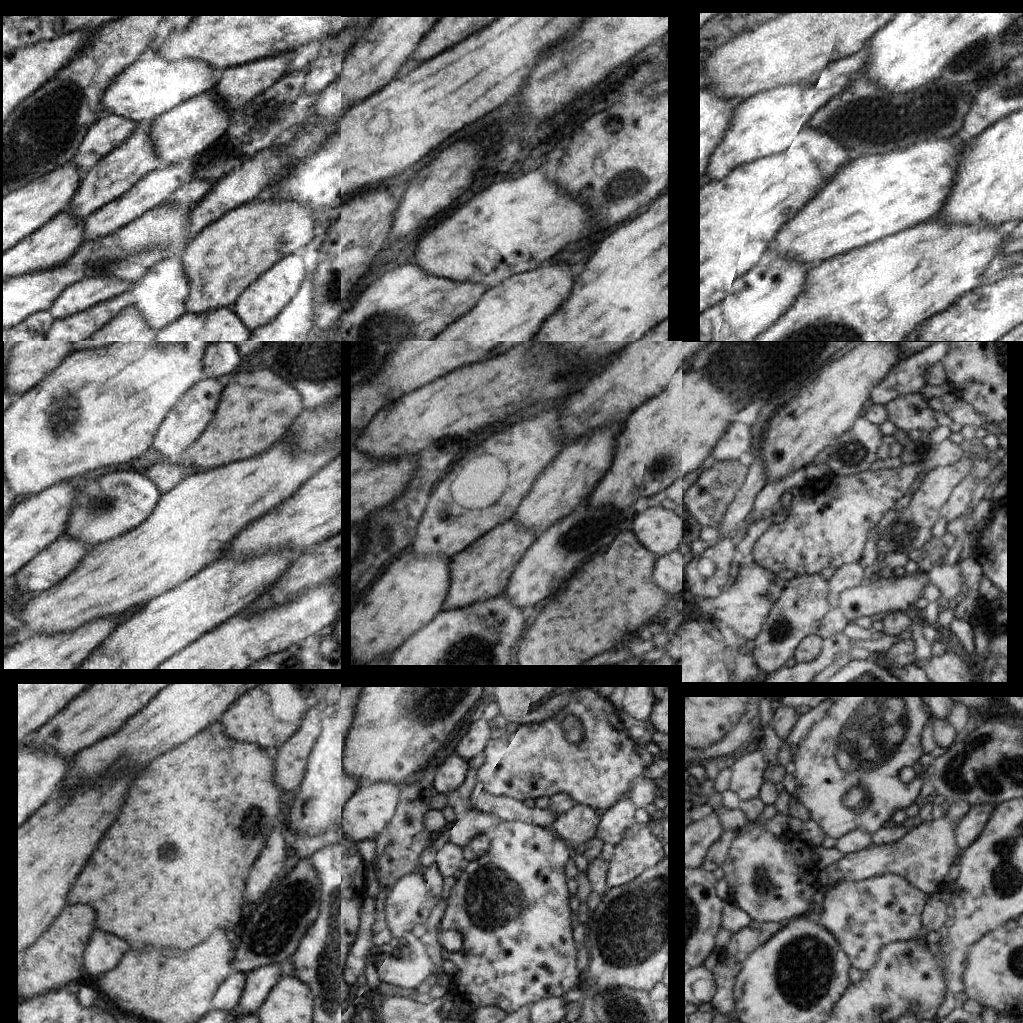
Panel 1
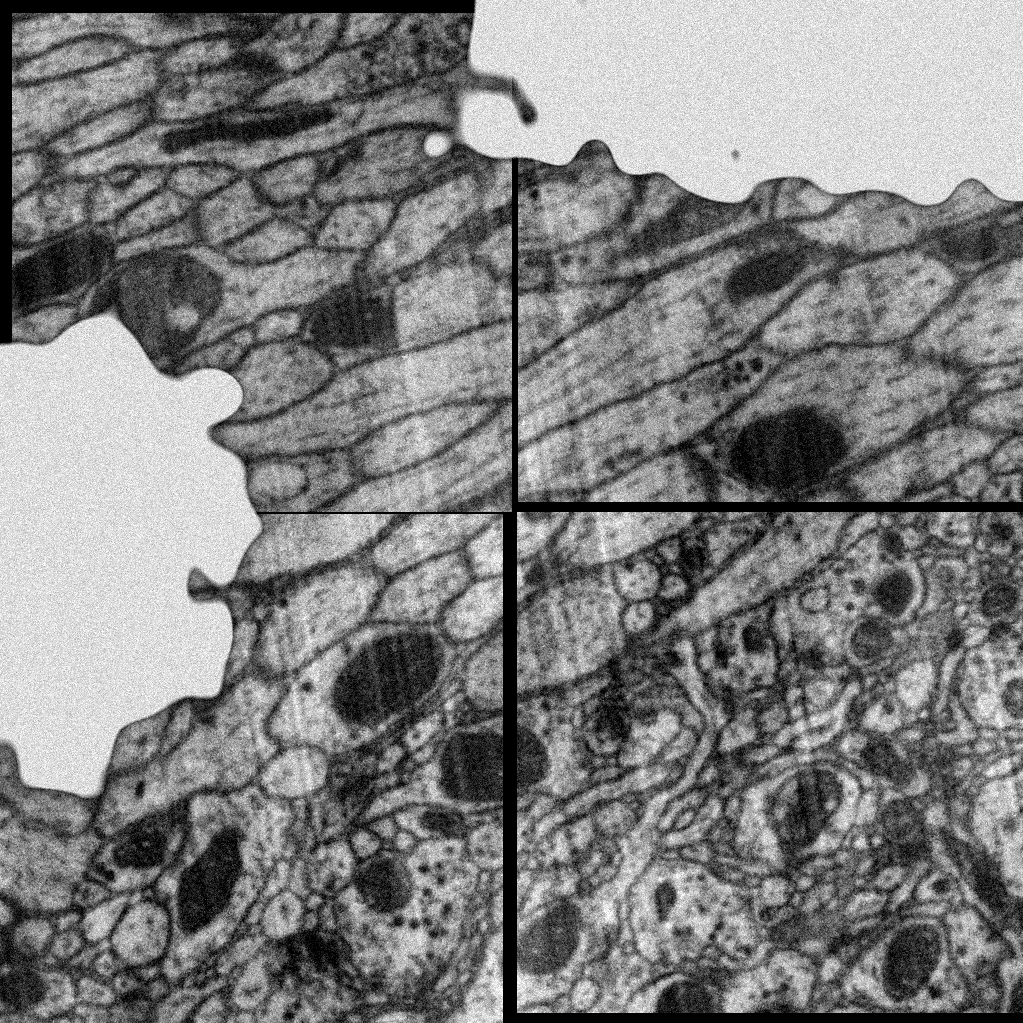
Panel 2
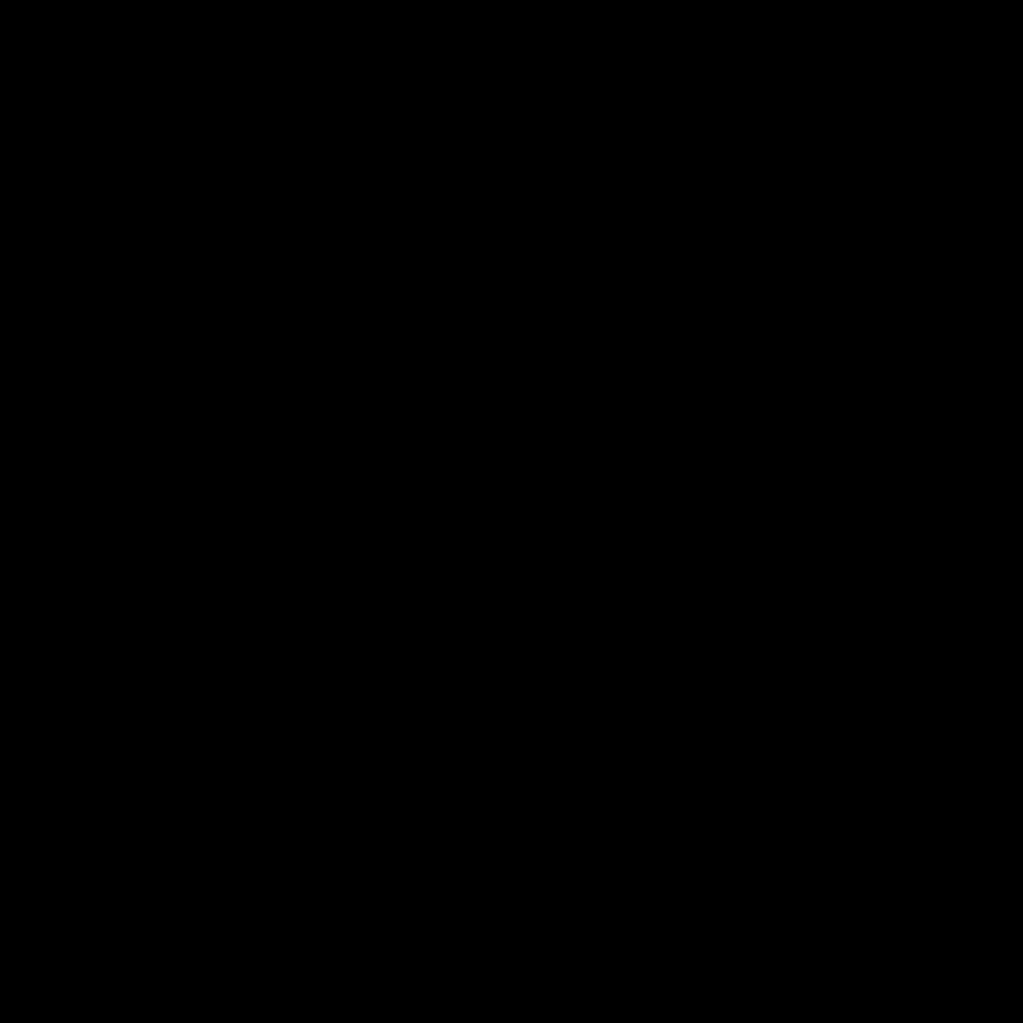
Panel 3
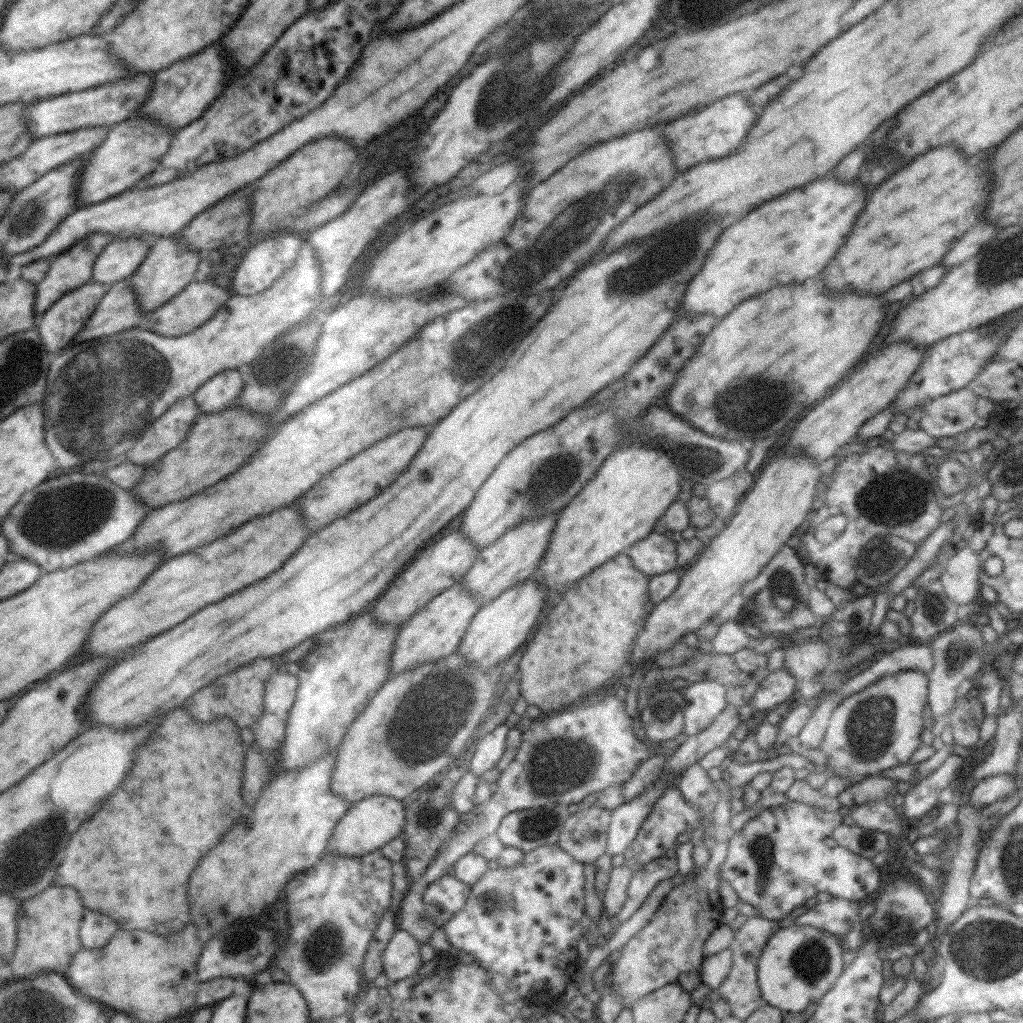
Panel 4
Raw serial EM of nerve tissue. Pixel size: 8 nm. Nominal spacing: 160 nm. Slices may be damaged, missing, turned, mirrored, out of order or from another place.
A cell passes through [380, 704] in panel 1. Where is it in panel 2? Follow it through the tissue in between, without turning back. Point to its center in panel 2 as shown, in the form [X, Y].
[381, 674]

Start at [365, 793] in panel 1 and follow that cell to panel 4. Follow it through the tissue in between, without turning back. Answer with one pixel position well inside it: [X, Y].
[376, 820]

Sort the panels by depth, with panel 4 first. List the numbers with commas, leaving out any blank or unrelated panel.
4, 2, 1

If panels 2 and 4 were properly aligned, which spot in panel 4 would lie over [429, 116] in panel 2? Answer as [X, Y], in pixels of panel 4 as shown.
[314, 142]

